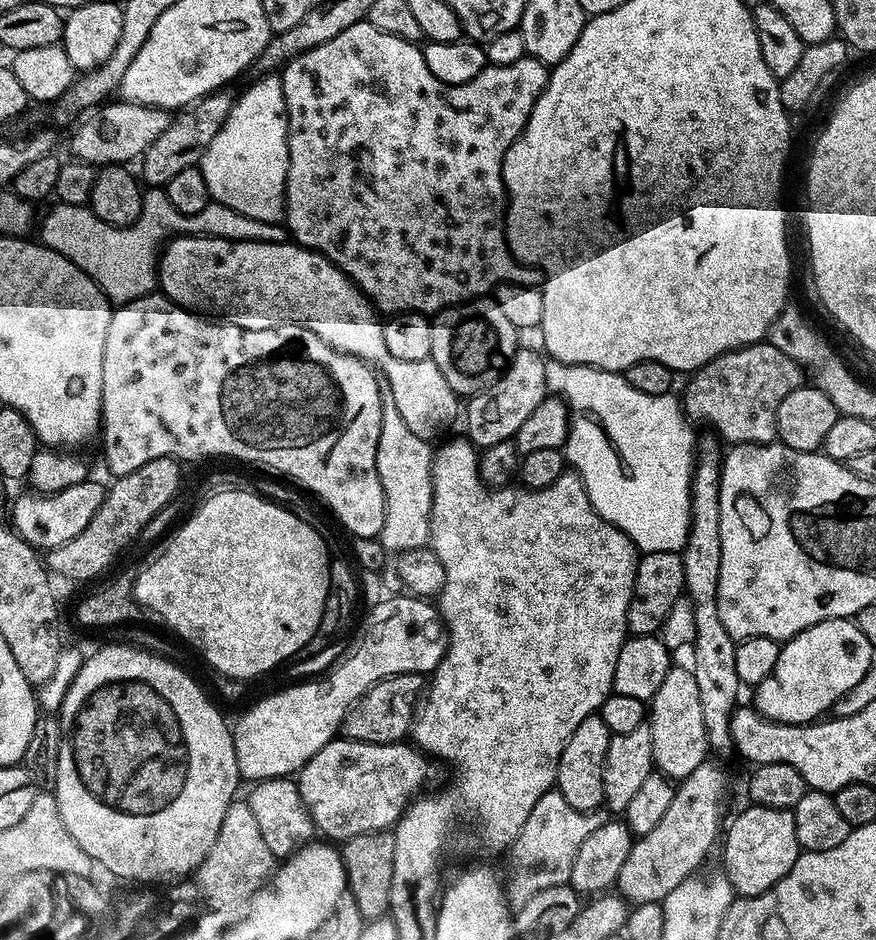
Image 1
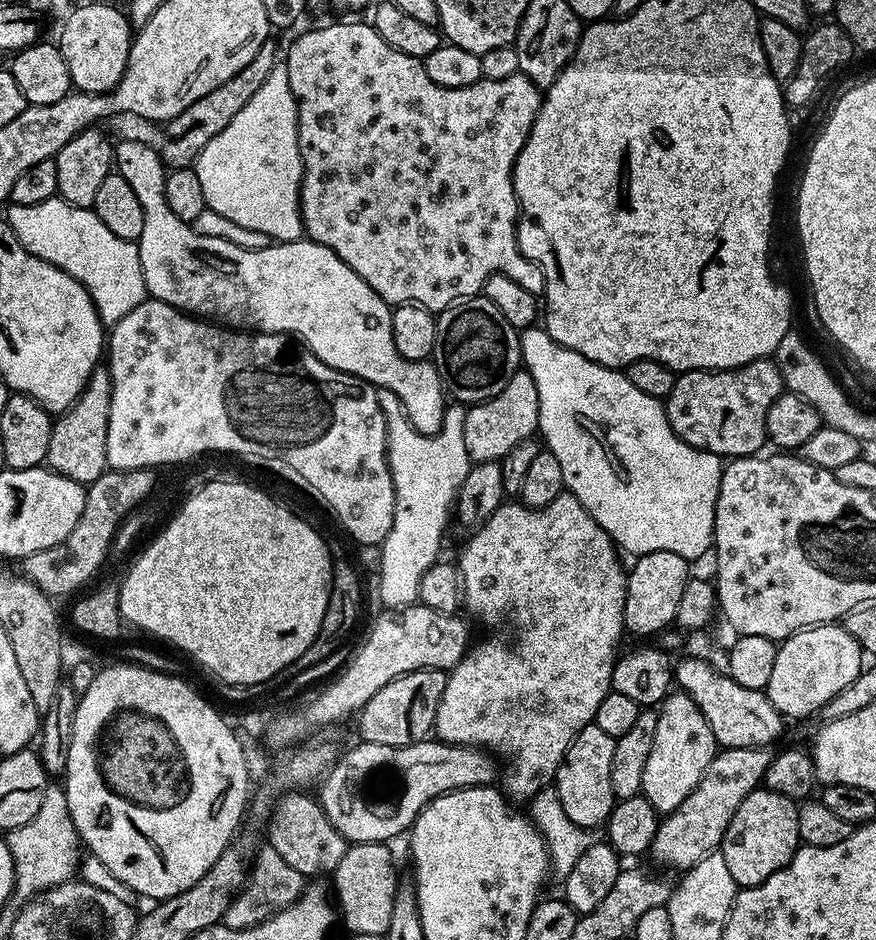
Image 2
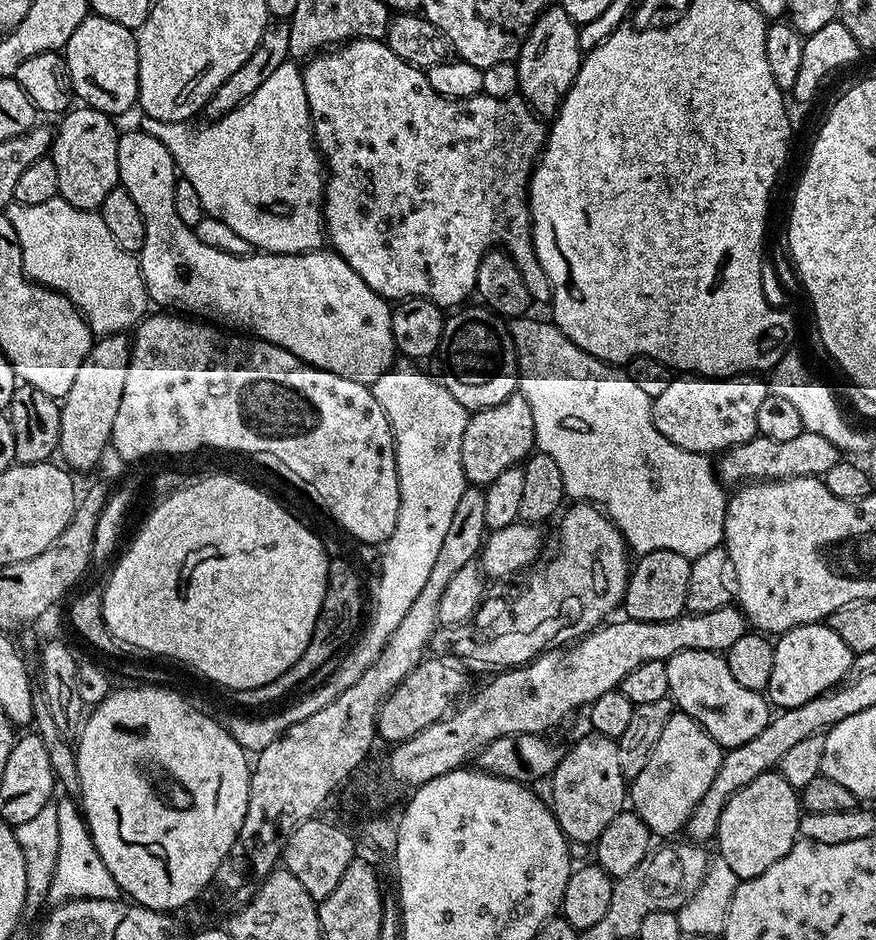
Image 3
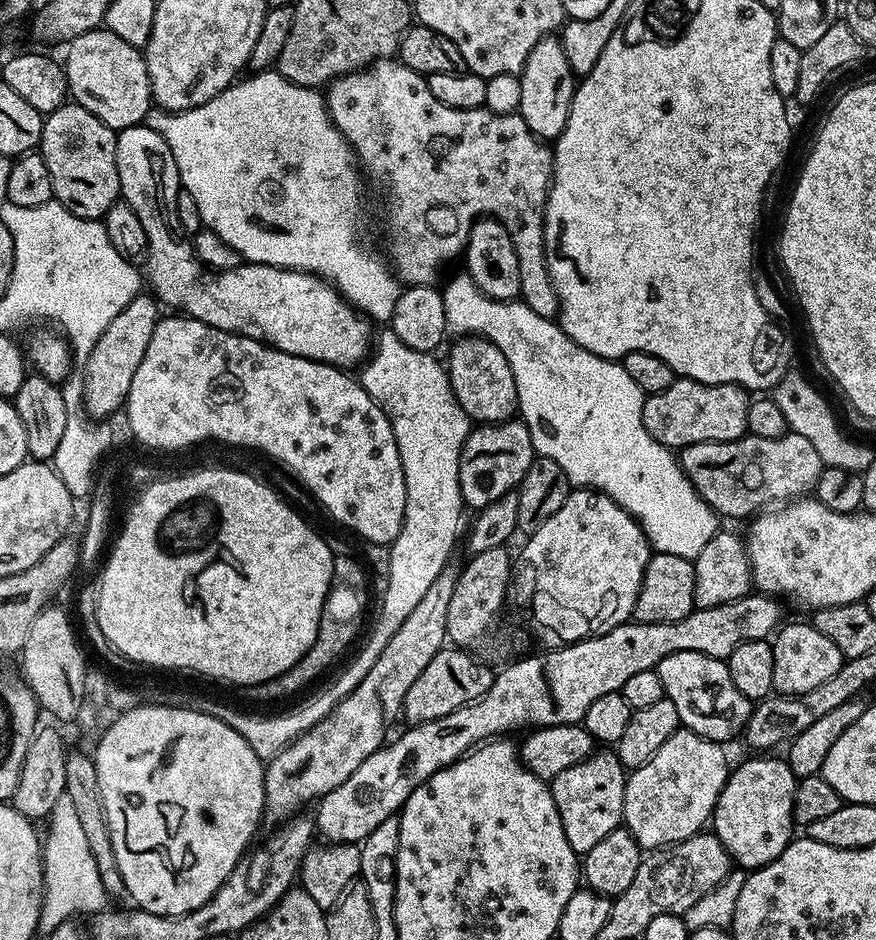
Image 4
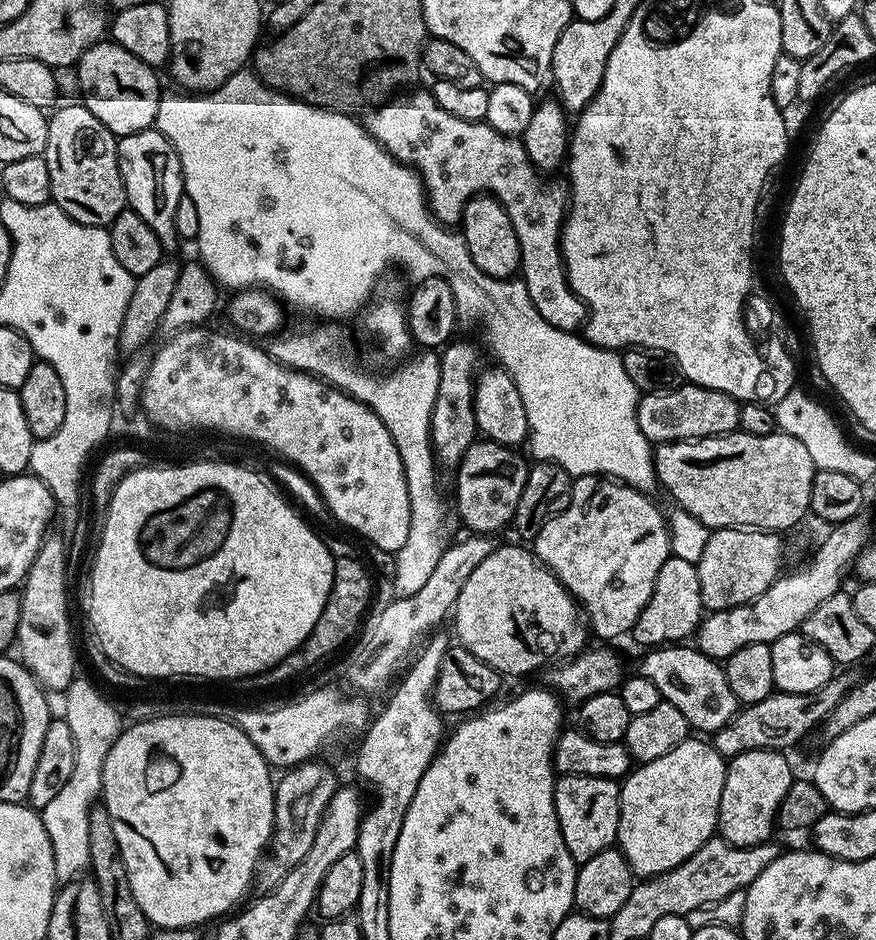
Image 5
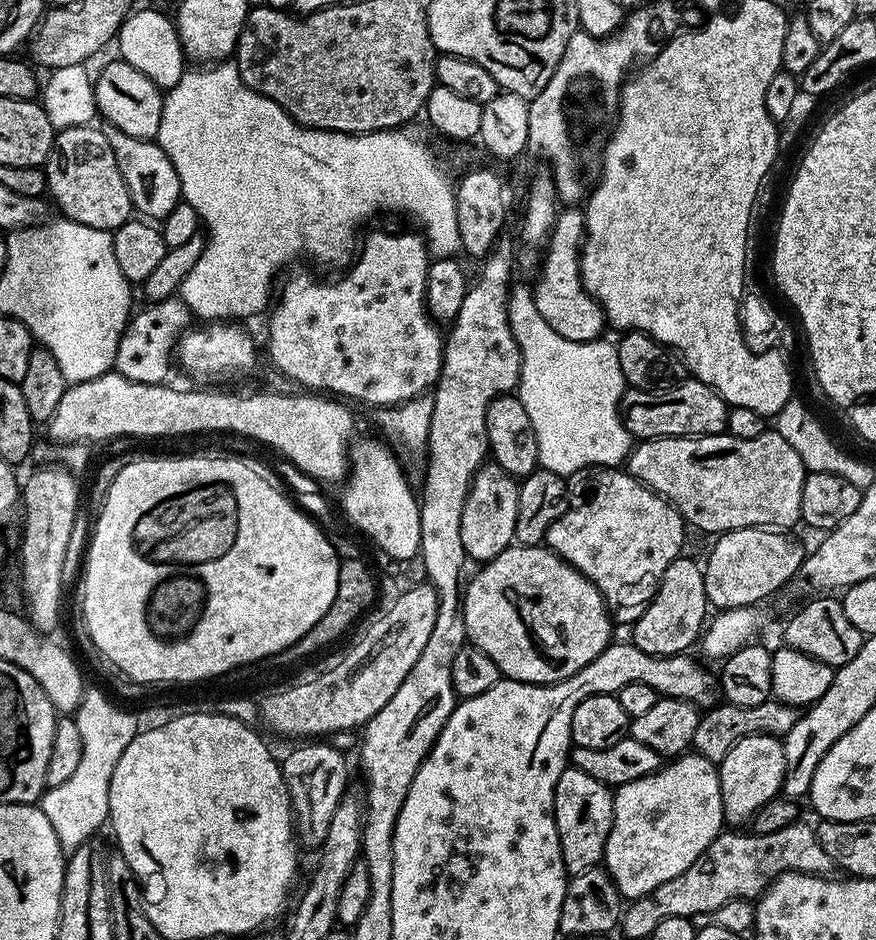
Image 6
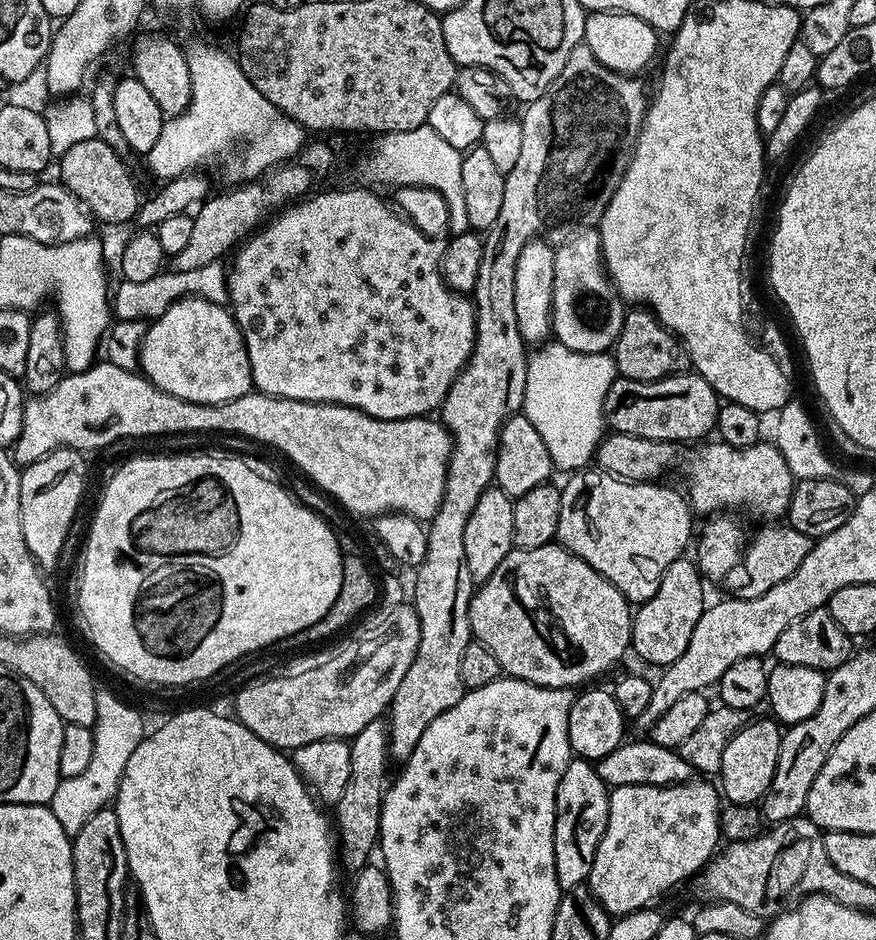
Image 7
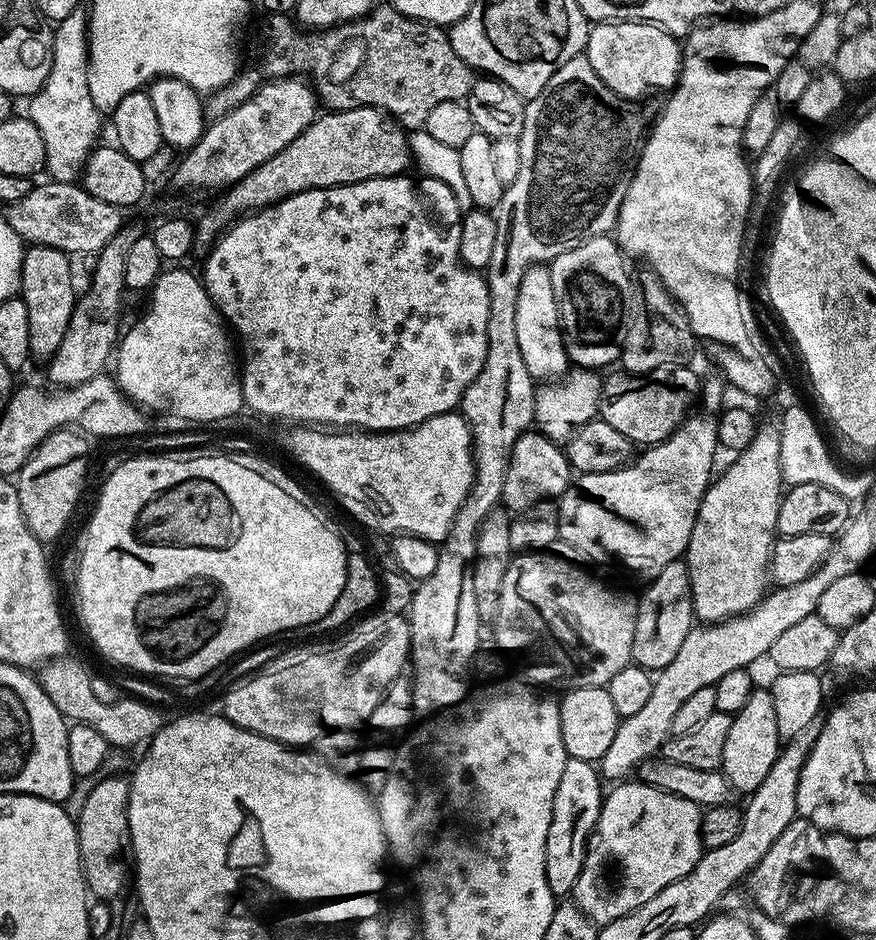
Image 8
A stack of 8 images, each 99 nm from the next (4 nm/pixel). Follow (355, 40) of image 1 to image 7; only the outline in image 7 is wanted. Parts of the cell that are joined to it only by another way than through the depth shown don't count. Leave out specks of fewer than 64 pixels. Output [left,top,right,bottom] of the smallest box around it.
[552,228,625,352]

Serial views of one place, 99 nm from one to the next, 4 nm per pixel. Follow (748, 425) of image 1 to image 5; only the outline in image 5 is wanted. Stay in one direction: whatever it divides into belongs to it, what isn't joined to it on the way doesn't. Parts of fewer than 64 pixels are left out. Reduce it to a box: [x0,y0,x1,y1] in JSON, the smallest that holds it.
[636,382,741,445]

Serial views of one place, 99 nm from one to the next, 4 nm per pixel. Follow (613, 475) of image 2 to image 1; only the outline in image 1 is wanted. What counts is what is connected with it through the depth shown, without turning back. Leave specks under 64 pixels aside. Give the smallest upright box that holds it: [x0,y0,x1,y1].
[546,359,698,553]

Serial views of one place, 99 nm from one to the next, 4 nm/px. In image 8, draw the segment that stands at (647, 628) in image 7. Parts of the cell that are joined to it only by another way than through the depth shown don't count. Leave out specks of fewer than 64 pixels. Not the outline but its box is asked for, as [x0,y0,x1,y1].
[632,559,694,670]

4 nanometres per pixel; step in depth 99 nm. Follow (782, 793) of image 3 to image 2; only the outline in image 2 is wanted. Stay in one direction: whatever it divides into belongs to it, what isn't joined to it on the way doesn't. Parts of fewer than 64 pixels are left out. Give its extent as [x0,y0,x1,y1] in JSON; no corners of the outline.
[718,786,802,888]

